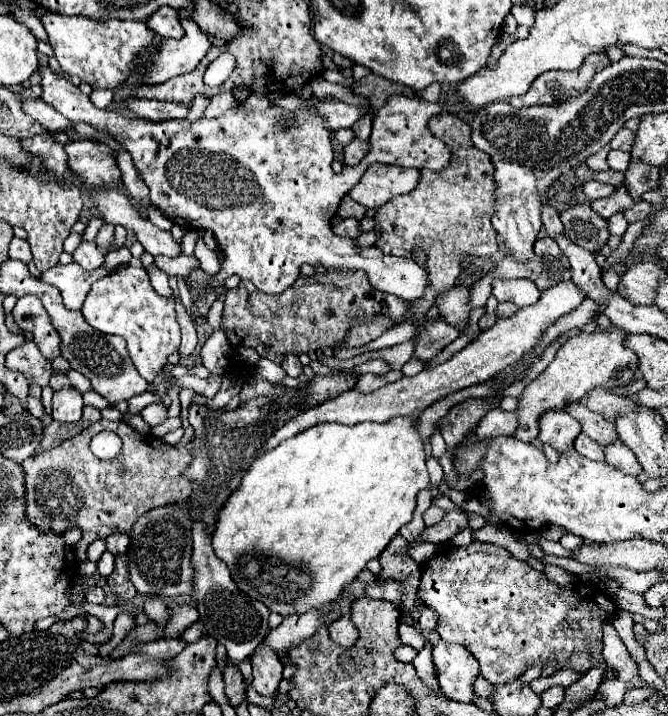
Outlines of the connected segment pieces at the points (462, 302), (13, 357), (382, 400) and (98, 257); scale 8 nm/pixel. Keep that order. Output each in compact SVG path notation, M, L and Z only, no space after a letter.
M456 285L444 295L438 295L436 305L440 307L440 317L444 317L446 323L454 325L458 331L464 331L468 327L470 307L468 307L470 291L466 285Z
M24 339L22 345L6 355L6 367L12 371L20 371L30 383L36 383L40 387L46 387L52 375L50 361L42 357L38 347L30 339Z
M572 281L558 283L556 287L544 291L536 305L518 309L512 317L498 319L494 327L480 331L480 335L474 341L470 341L464 349L454 353L448 361L434 365L434 367L426 367L424 371L420 371L414 377L402 377L400 381L384 385L382 389L372 391L372 393L360 393L356 389L346 391L346 393L338 395L336 399L324 401L324 403L300 413L298 417L292 417L268 439L268 443L262 447L262 451L274 449L280 441L294 437L302 429L308 429L308 427L318 425L318 423L336 421L336 423L344 423L344 425L354 425L354 423L362 423L362 421L384 423L384 421L390 421L392 417L398 417L398 415L416 417L434 401L440 401L446 395L456 393L460 389L466 389L470 385L484 383L484 381L492 379L494 375L502 373L504 369L508 369L510 365L518 363L522 359L522 355L534 347L534 343L546 331L546 327L550 327L558 317L574 311L582 299L584 299L584 295L578 291L578 287Z
M94 241L90 243L80 243L76 251L72 253L72 259L86 271L94 271L104 263L104 253L98 249Z

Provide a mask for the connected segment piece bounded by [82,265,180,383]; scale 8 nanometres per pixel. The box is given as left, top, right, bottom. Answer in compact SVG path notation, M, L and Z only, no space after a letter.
M126 265L118 271L112 271L108 277L96 281L86 295L82 315L86 323L98 329L100 333L120 335L126 341L126 349L132 363L148 383L152 383L156 373L166 367L168 355L178 351L180 327L176 321L174 297L160 297L150 285L144 267Z

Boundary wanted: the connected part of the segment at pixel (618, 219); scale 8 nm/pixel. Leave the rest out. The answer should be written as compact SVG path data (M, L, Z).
M616 213L614 217L608 219L608 229L612 235L622 235L626 231L626 225L628 225L628 221L624 219L622 213Z

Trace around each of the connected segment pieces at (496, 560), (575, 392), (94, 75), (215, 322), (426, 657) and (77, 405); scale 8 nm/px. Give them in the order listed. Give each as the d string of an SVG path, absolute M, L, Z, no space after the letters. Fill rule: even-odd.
M472 541L466 547L450 547L426 561L422 567L418 599L438 613L436 633L440 639L464 645L480 661L482 677L492 685L510 683L536 665L572 669L582 675L588 673L596 667L590 643L602 641L604 623L612 621L616 615L616 605L602 587L592 583L584 583L582 591L576 585L562 587L544 573L532 569L526 561L512 557L508 549L480 541Z
M612 325L606 331L578 333L576 337L570 337L558 349L554 361L532 383L528 383L518 397L518 409L514 411L518 417L518 429L512 437L532 443L538 437L538 417L542 417L542 413L548 413L550 409L564 409L568 403L582 401L588 391L598 385L620 387L632 383L638 373L638 357L622 345L624 335L626 333L622 329Z
M44 11L40 21L64 73L80 77L94 89L116 89L130 75L138 55L154 43L154 33L138 21L94 21L88 17L70 17L52 11Z
M221 296L212 304L209 310L207 322L212 326L213 329L218 329L220 327L224 308L224 301L225 296Z
M428 641L425 642L424 648L418 653L413 660L413 665L417 670L418 676L434 691L439 692L439 682L434 675L434 664L431 654L431 646Z
M66 387L54 393L52 419L58 423L78 423L82 417L82 393L74 387Z

